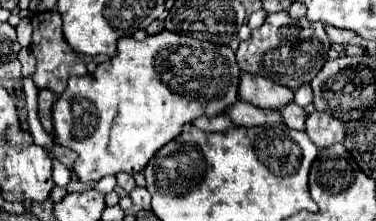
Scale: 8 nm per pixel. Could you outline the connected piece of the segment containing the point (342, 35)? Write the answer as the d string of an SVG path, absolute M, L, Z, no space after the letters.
M327 27L327 35L333 43L341 43L341 45L347 45L355 33L353 31L347 31L347 29L337 29L337 27Z

